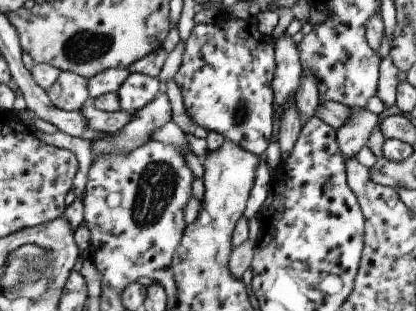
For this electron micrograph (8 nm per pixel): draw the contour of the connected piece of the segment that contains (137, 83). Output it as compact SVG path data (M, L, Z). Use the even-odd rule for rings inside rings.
M131 73L116 92L120 111L134 113L150 103L158 92L157 78Z

